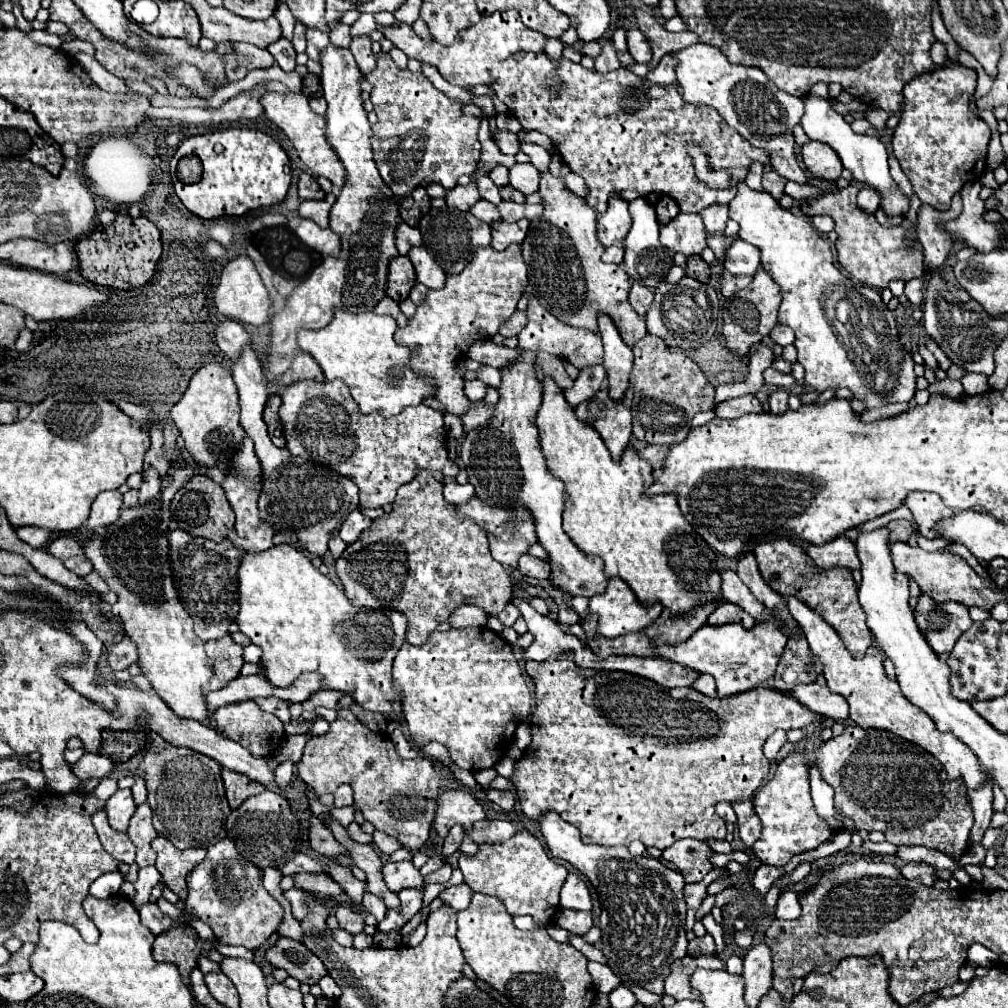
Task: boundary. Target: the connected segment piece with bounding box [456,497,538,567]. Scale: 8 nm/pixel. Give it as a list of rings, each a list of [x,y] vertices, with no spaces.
[[[472,499],[470,503],[464,503],[464,505],[458,505],[456,507],[458,513],[462,517],[470,517],[480,529],[486,531],[486,537],[488,537],[488,545],[490,545],[490,553],[496,561],[504,563],[504,565],[510,565],[510,567],[516,567],[516,559],[526,553],[528,545],[536,543],[536,531],[534,531],[534,521],[532,517],[528,515],[528,511],[524,511],[524,507],[508,507],[508,509],[500,509],[500,507],[492,507],[492,505],[486,505],[486,503],[480,503],[480,499]]]

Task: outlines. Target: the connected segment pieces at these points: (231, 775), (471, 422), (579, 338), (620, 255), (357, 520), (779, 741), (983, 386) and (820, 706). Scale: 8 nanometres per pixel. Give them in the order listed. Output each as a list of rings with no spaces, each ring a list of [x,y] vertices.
[[[222,769],[222,779],[224,779],[226,799],[230,803],[230,809],[238,809],[244,799],[264,791],[264,787],[260,787],[258,783],[248,783],[248,779],[244,779],[244,775],[236,775],[234,771]]]
[[[478,401],[478,403],[470,403],[468,411],[460,415],[460,421],[464,425],[464,431],[472,431],[474,427],[488,425],[492,421],[492,415],[494,415],[494,405],[488,405],[486,401]]]
[[[526,293],[526,297],[528,297],[528,309],[526,309],[528,325],[518,335],[518,349],[524,349],[524,351],[546,351],[550,355],[556,355],[560,359],[570,361],[576,369],[586,369],[586,367],[602,363],[604,349],[602,349],[600,335],[584,331],[584,329],[574,329],[574,327],[568,327],[566,323],[560,323],[556,317],[552,317],[540,305],[540,301],[532,293]]]
[[[616,241],[614,245],[610,245],[602,255],[604,263],[622,263],[622,259],[624,259],[624,243],[622,241]]]
[[[354,509],[354,511],[350,511],[348,517],[344,519],[338,535],[342,537],[342,541],[352,543],[352,541],[356,541],[356,539],[360,537],[360,533],[362,533],[364,529],[368,529],[370,525],[372,525],[372,519],[368,519],[360,509]]]
[[[776,729],[776,731],[766,739],[766,743],[764,743],[764,755],[766,755],[770,761],[774,761],[776,755],[778,755],[778,751],[780,751],[780,747],[782,747],[786,741],[788,741],[788,739],[786,739],[786,731],[784,731],[784,729]]]
[[[966,373],[960,383],[964,385],[964,391],[966,395],[978,395],[978,393],[984,393],[988,391],[988,377],[986,375],[980,375],[980,373]]]
[[[816,683],[798,685],[792,691],[784,691],[784,695],[794,697],[806,709],[824,715],[834,721],[844,721],[848,717],[848,703],[842,695],[830,693],[828,687],[820,687]]]

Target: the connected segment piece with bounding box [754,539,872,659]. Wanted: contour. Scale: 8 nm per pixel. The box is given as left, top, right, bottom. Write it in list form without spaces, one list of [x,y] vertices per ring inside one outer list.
[[[788,539],[760,543],[754,549],[754,555],[764,581],[774,591],[778,591],[780,595],[794,595],[796,599],[804,601],[812,611],[816,611],[824,621],[828,621],[836,629],[846,649],[856,659],[864,657],[866,649],[872,645],[872,633],[866,625],[866,615],[862,613],[862,607],[858,603],[858,587],[854,585],[852,573],[848,569],[818,569],[812,561],[808,561],[808,555],[802,551],[802,547]]]

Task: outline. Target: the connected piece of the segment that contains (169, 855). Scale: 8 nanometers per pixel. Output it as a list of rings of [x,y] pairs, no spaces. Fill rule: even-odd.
[[[158,835],[152,841],[152,847],[158,853],[156,869],[162,873],[162,881],[168,885],[168,889],[172,889],[184,901],[186,895],[188,895],[186,877],[198,863],[204,861],[206,849],[184,849],[184,851],[178,851],[172,845],[172,841],[162,837],[162,835]]]

